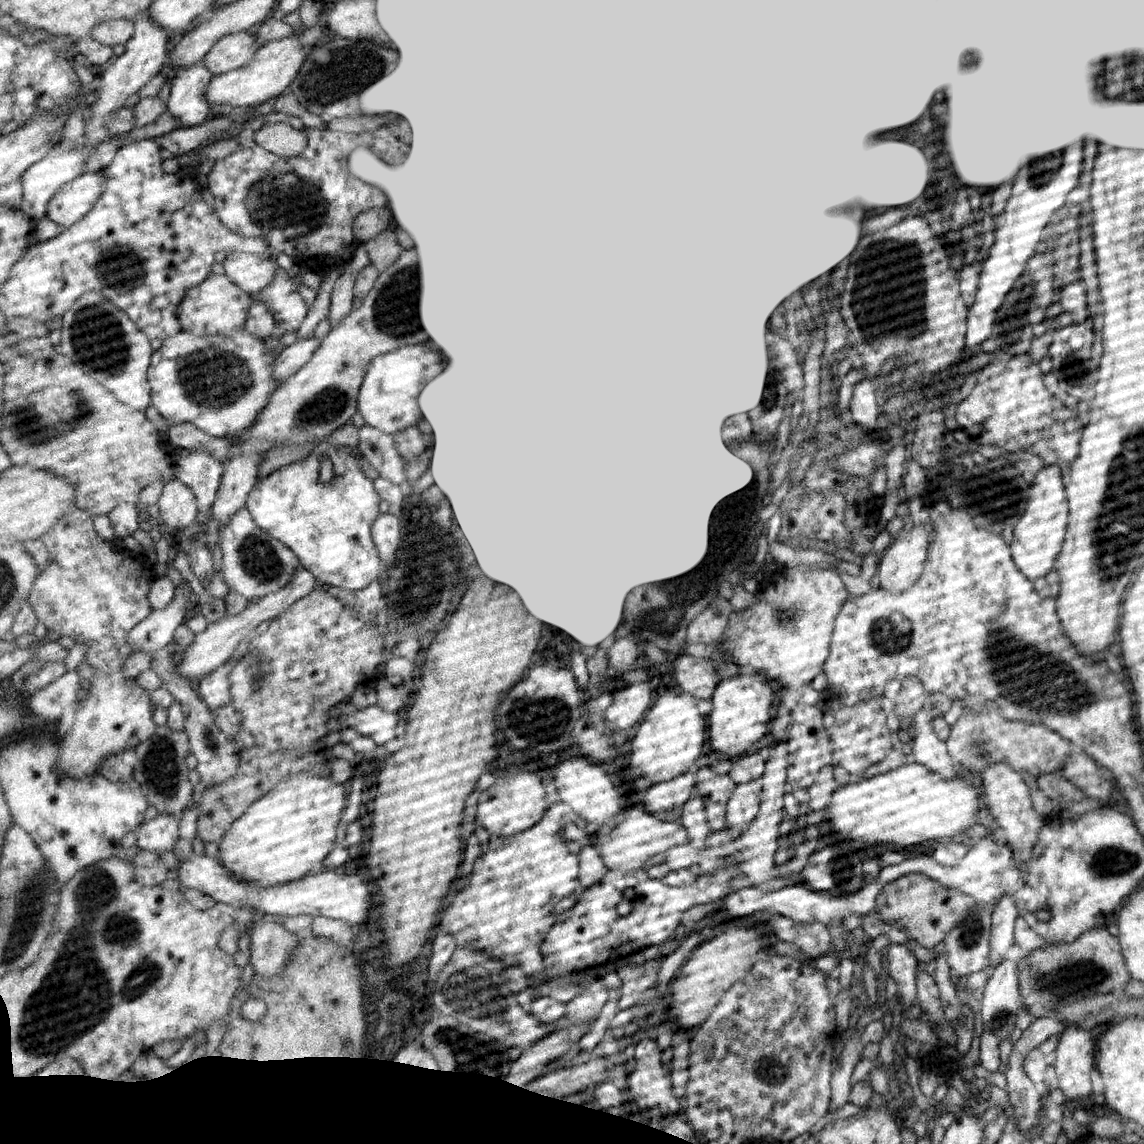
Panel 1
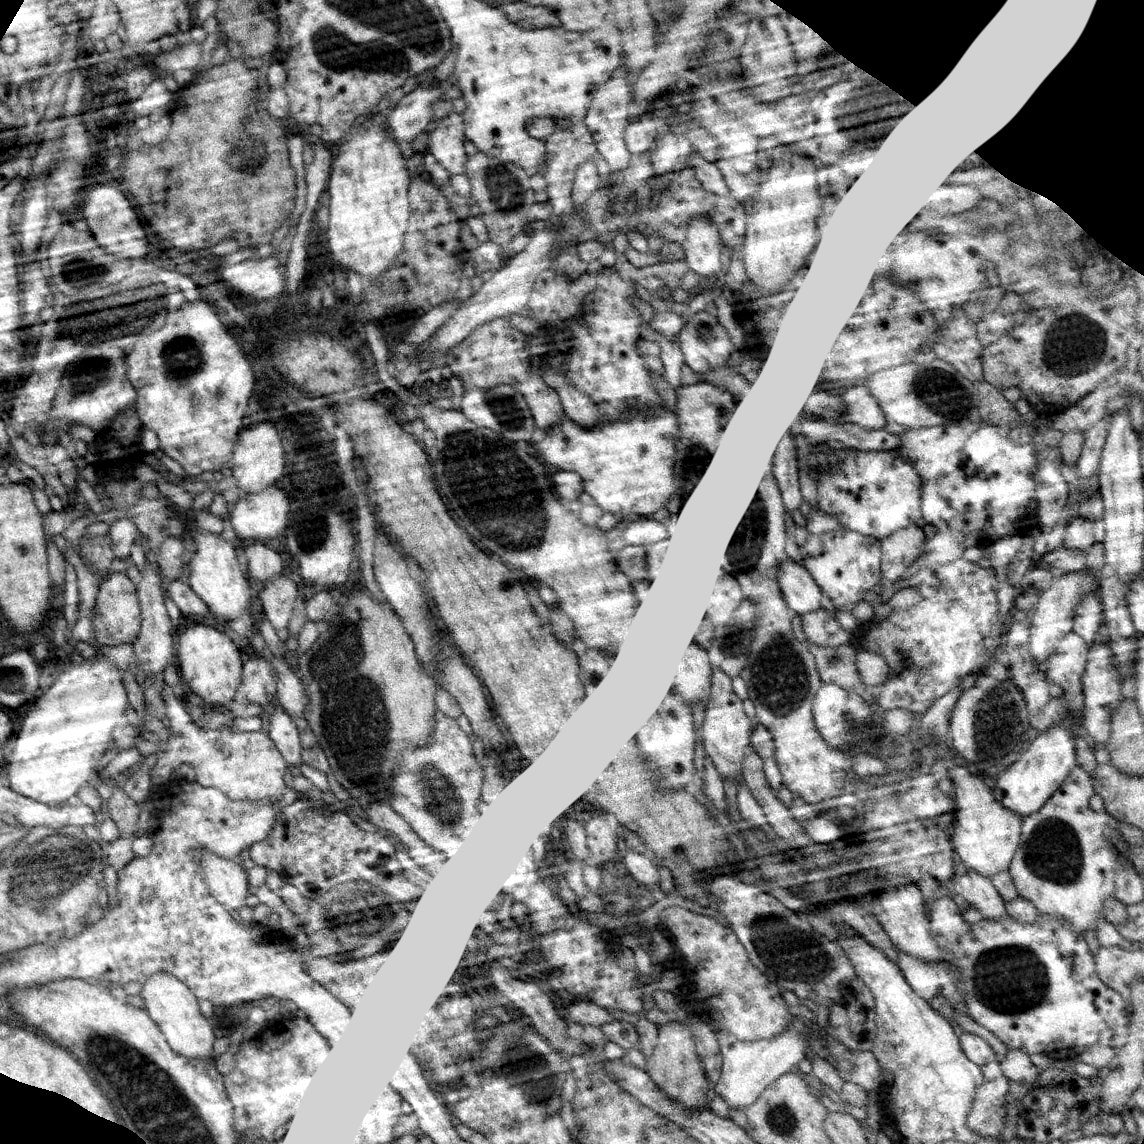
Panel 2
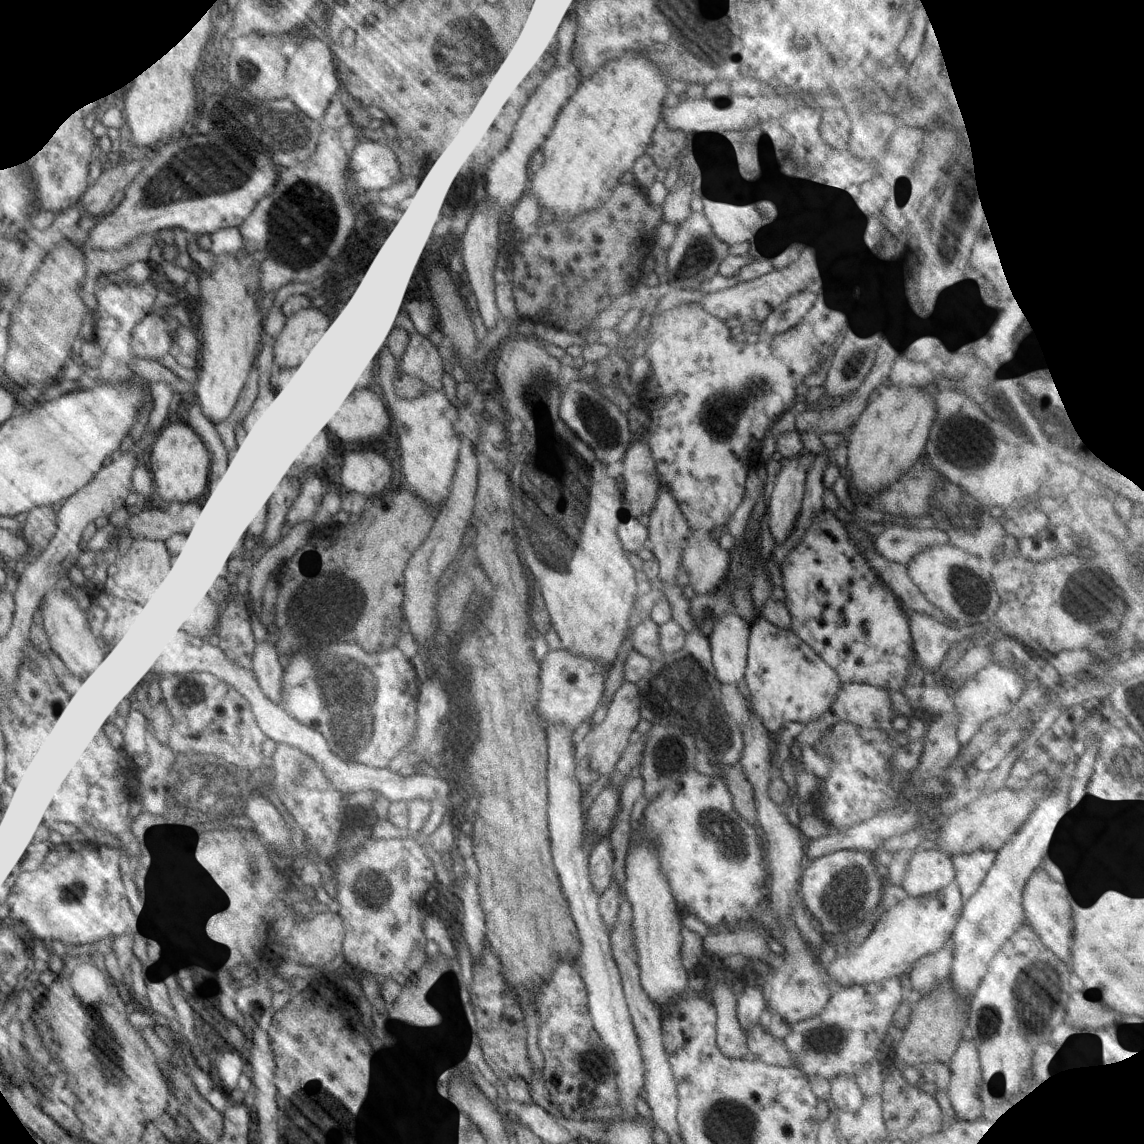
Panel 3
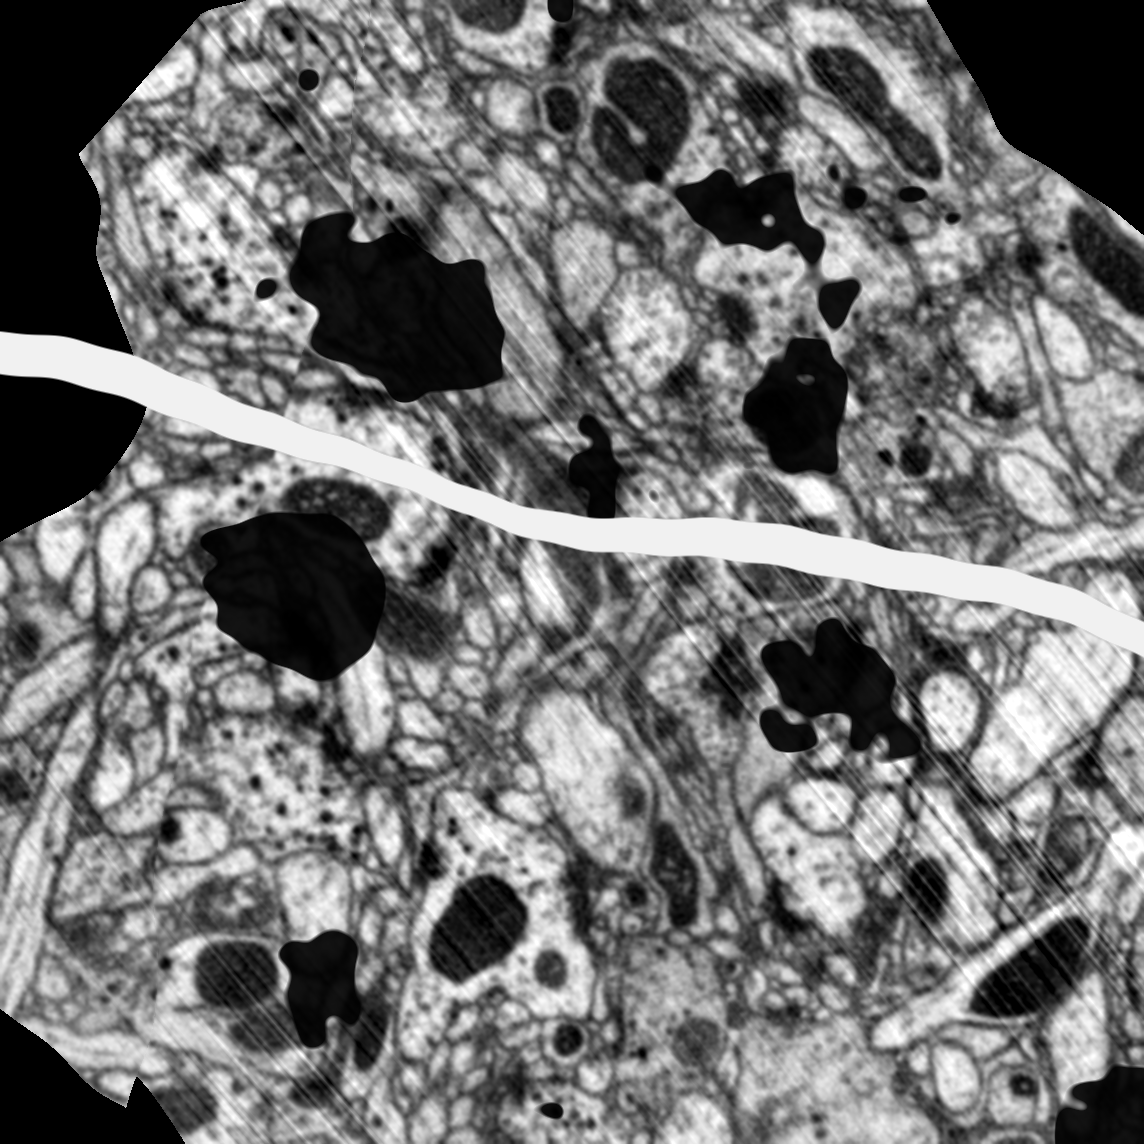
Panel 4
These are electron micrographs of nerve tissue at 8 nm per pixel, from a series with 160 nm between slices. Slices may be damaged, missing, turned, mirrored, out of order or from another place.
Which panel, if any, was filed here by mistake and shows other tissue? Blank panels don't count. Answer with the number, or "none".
none

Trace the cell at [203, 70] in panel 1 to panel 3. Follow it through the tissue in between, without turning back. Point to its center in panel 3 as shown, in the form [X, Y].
[969, 870]

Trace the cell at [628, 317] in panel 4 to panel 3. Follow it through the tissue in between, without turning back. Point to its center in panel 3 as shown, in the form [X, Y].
[389, 887]

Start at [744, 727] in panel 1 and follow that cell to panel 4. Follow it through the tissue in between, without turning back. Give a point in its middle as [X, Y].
[951, 703]

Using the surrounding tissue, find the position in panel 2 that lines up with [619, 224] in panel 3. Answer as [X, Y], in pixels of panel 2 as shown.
[424, 220]

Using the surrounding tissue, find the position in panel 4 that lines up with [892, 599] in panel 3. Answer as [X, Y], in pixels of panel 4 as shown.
[260, 799]

